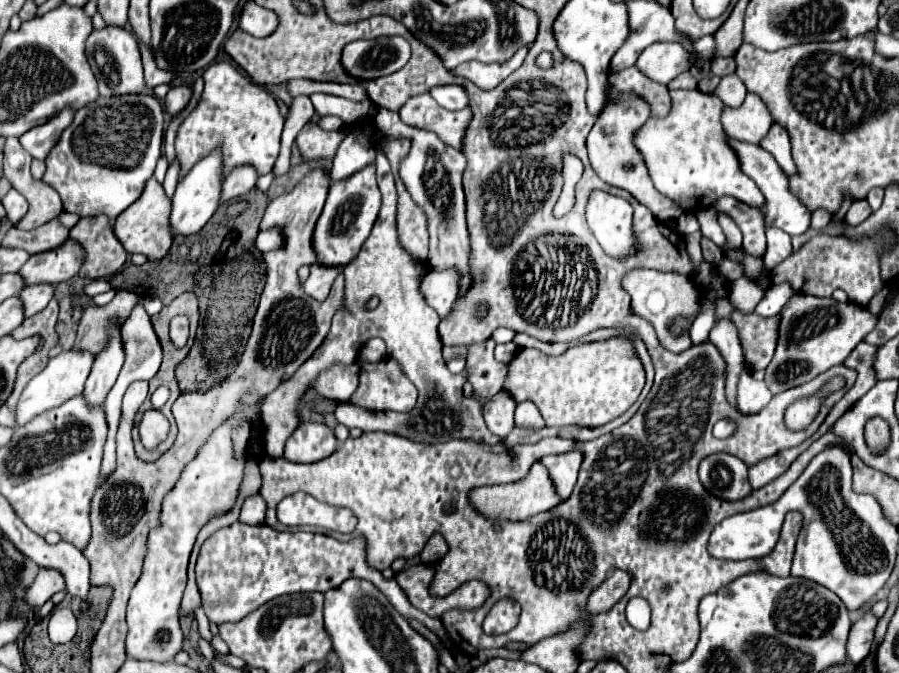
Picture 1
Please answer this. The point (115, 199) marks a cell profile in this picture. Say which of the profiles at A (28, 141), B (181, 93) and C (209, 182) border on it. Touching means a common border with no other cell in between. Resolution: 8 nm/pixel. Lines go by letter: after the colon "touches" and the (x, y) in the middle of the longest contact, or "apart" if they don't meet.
A: touches (59, 136)
B: touches (164, 108)
C: apart

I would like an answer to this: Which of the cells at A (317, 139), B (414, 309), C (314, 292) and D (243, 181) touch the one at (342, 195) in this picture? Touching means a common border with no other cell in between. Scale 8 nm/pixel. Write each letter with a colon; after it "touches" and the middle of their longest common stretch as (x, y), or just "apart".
A: apart
B: touches (373, 222)
C: touches (326, 267)
D: apart

